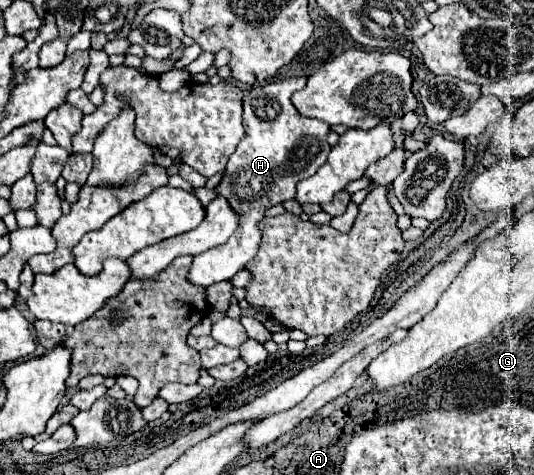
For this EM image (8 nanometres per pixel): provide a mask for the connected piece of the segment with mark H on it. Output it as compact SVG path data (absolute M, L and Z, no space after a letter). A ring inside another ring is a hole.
M298 76L256 86L244 94L246 138L230 156L224 178L216 188L216 192L232 202L230 206L240 214L240 226L226 244L194 256L188 272L188 282L208 288L216 282L230 280L236 272L240 272L256 256L260 244L258 220L264 218L264 210L274 204L282 204L284 200L296 198L296 184L304 178L314 176L316 170L326 162L330 152L330 146L326 142L330 126L326 122L300 116L290 102L292 92L304 86L306 78Z

